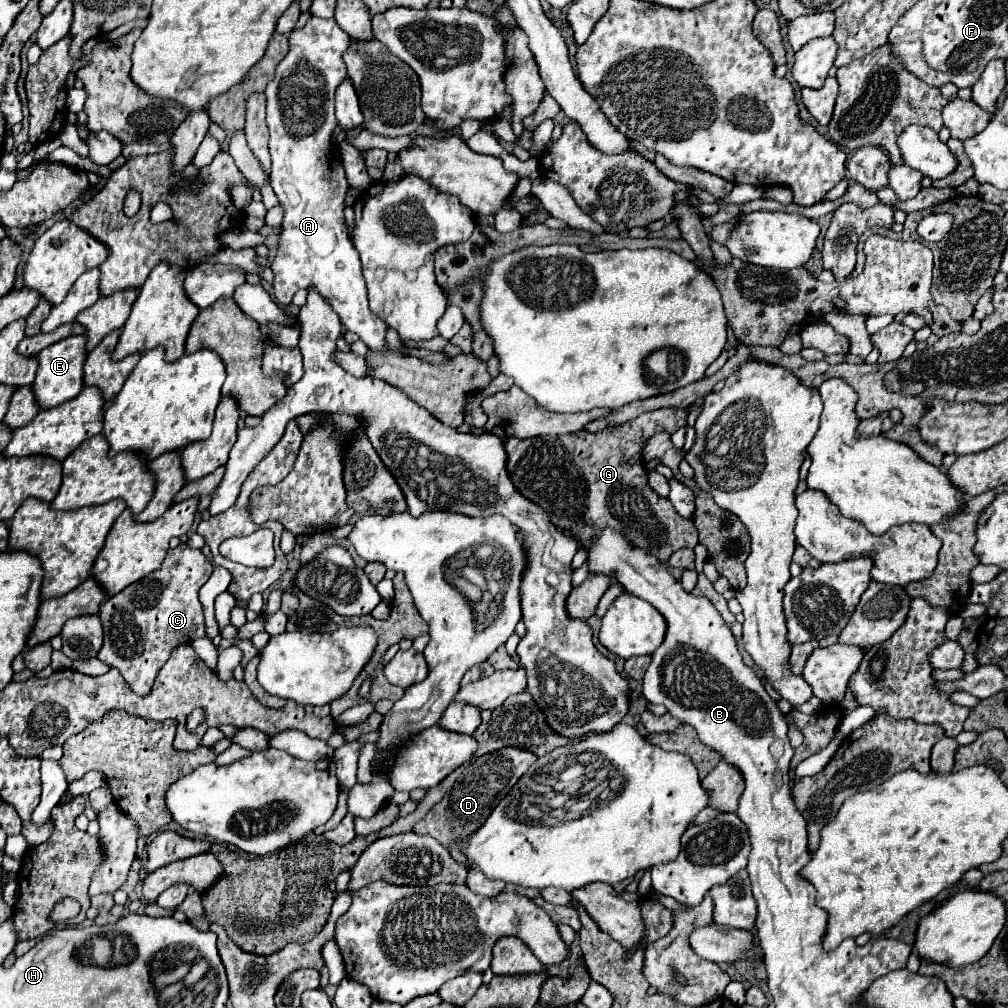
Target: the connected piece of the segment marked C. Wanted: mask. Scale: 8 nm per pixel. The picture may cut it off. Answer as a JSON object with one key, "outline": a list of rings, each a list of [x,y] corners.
{"outline":[[[181,543],[167,551],[167,557],[157,571],[125,587],[119,595],[109,597],[101,605],[99,617],[105,629],[105,643],[99,651],[99,659],[109,667],[119,669],[131,691],[137,695],[151,693],[159,669],[175,647],[205,637],[203,607],[197,593],[209,579],[207,569],[209,573],[213,571],[201,549],[191,549],[187,543]]]}

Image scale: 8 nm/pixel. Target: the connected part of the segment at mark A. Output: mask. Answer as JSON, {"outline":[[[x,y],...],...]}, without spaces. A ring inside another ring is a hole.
{"outline":[[[309,17],[307,25],[301,31],[291,31],[289,37],[289,53],[277,65],[275,79],[267,85],[267,125],[269,125],[269,149],[271,149],[271,185],[285,209],[283,231],[279,235],[277,253],[271,263],[271,271],[275,273],[275,301],[281,307],[289,307],[293,295],[299,289],[315,287],[319,295],[333,307],[333,311],[341,317],[341,323],[347,331],[359,335],[359,339],[373,351],[385,351],[385,331],[387,323],[381,321],[373,311],[369,311],[367,295],[365,295],[365,279],[361,273],[359,255],[349,239],[349,229],[343,215],[343,199],[349,191],[347,177],[341,165],[341,157],[337,147],[331,141],[331,133],[337,127],[335,119],[335,89],[347,79],[345,63],[341,63],[341,53],[349,45],[349,35],[341,31],[335,19],[317,19]]]}

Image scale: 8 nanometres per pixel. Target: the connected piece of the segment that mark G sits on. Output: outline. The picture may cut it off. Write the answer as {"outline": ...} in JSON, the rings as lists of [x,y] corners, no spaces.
{"outline":[[[687,407],[685,409],[657,409],[651,413],[643,413],[637,419],[623,423],[623,425],[609,425],[603,431],[597,431],[595,435],[589,431],[579,431],[579,439],[575,433],[559,435],[559,437],[533,437],[533,439],[509,439],[505,443],[507,451],[507,473],[515,485],[515,489],[527,497],[529,501],[537,503],[541,509],[545,509],[551,517],[551,521],[575,535],[579,535],[583,541],[593,535],[593,531],[599,531],[601,527],[613,527],[621,531],[635,547],[649,547],[653,555],[661,561],[669,561],[669,557],[683,547],[695,547],[697,545],[697,529],[693,521],[683,519],[671,505],[669,499],[659,497],[647,483],[647,469],[643,465],[643,447],[649,437],[653,437],[659,431],[665,431],[673,435],[677,429],[687,425]]]}

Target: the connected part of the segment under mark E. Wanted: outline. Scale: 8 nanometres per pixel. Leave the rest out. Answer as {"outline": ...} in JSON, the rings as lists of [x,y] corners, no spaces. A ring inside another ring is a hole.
{"outline":[[[67,337],[55,345],[49,345],[41,349],[35,355],[39,367],[37,367],[37,377],[33,381],[33,393],[37,399],[39,409],[53,409],[81,393],[81,363],[85,363],[85,337]]]}

